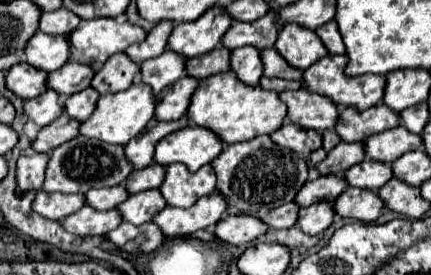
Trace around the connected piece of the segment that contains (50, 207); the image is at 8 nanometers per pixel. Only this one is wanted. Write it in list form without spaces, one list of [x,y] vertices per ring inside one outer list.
[[[37,191],[37,197],[33,201],[33,209],[55,221],[63,221],[67,215],[73,215],[85,205],[85,195],[61,195],[61,193],[47,193],[47,191]]]

